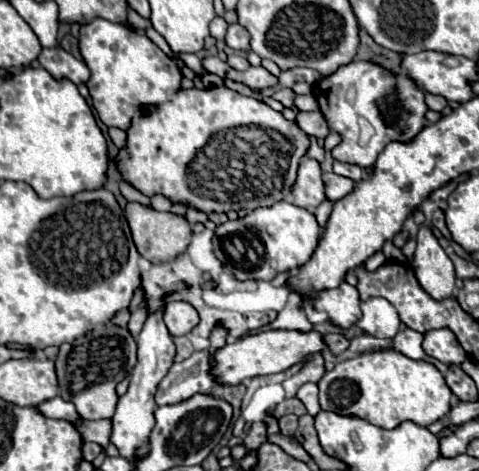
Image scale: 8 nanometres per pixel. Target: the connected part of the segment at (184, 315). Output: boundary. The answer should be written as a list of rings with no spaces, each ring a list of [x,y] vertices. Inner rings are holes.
[[[168,301],[164,323],[172,337],[180,337],[188,335],[200,323],[200,317],[198,311],[188,301]]]

